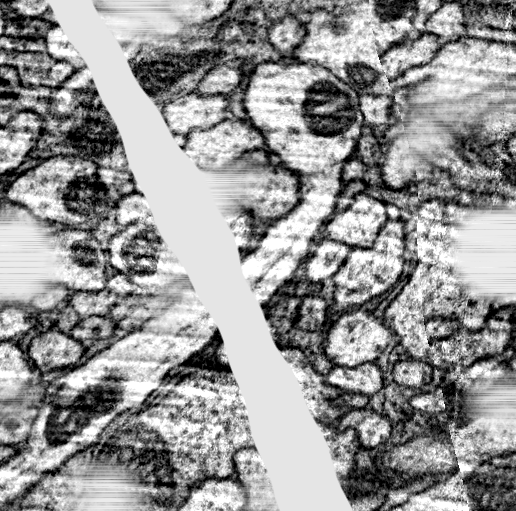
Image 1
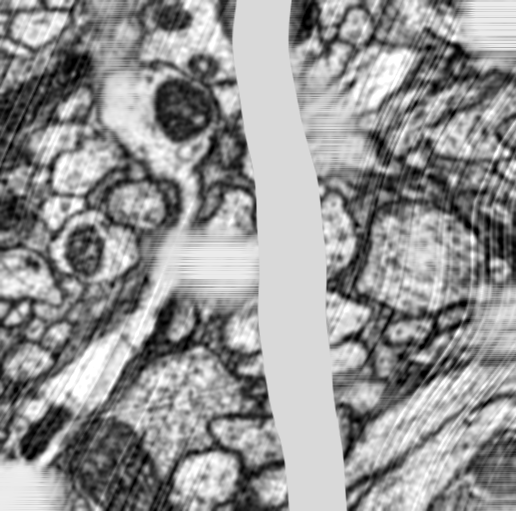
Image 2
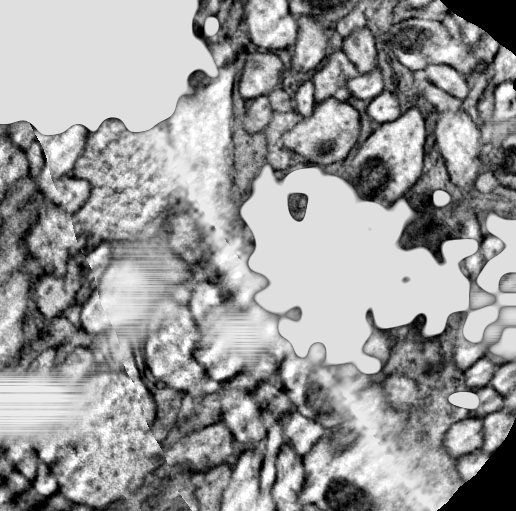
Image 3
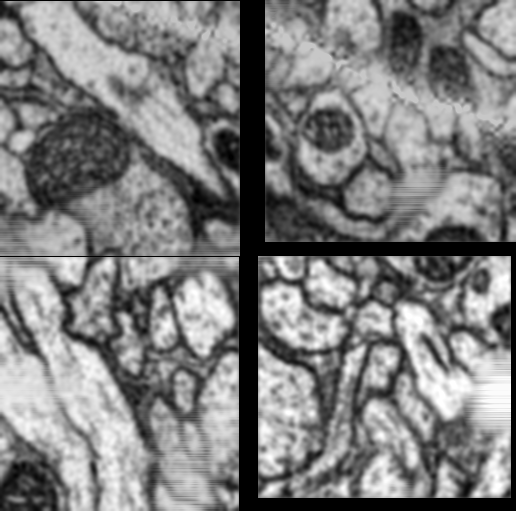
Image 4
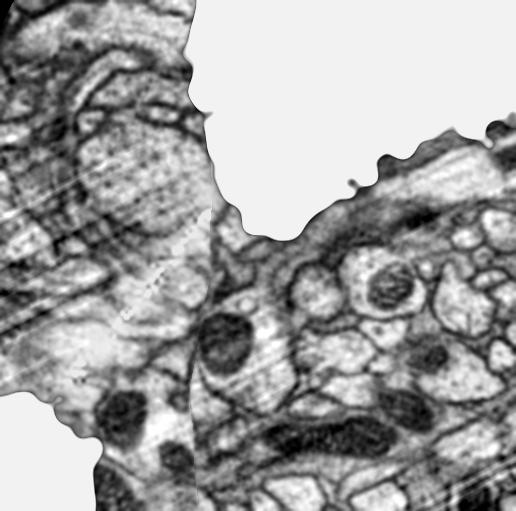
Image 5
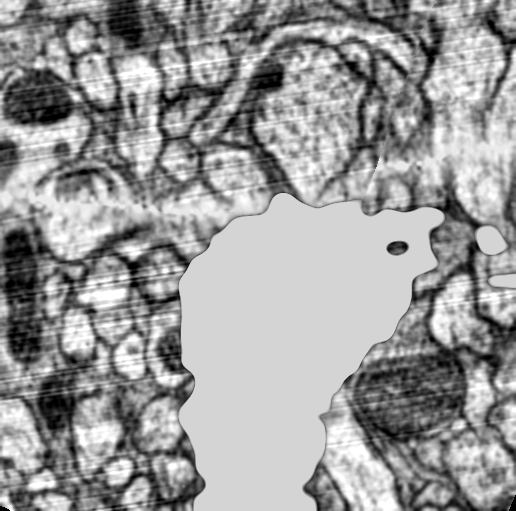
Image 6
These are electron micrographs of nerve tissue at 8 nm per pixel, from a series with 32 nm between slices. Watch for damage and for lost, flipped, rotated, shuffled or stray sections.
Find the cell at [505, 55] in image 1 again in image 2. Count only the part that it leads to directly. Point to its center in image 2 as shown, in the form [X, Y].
[377, 72]

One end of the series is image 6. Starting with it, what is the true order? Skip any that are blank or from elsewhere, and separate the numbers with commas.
6, 4, 5, 2, 3, 1

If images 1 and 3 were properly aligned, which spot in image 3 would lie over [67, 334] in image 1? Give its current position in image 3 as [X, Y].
[265, 93]

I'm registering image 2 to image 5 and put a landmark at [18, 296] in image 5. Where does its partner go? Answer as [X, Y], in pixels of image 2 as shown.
[443, 85]

